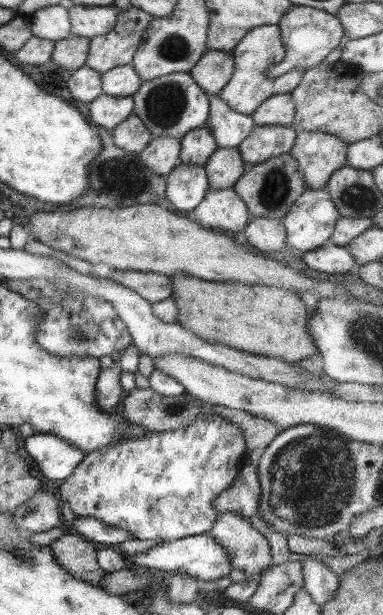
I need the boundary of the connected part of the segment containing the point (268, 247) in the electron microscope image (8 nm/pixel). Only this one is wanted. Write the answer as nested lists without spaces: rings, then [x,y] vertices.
[[[250,218],[243,233],[248,245],[256,247],[263,255],[280,256],[287,247],[285,229],[281,226],[280,219]]]

